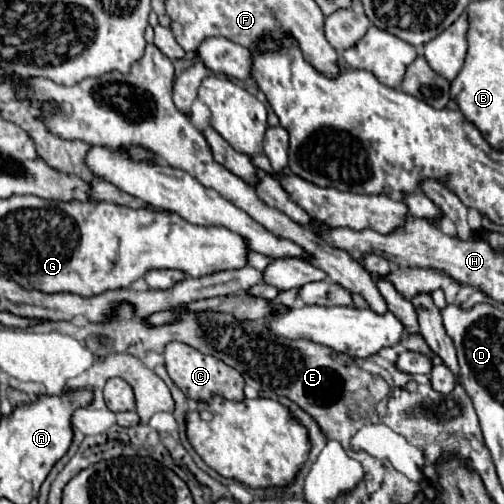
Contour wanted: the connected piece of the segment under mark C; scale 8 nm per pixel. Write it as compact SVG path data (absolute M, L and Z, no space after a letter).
M170 342L164 350L164 360L166 360L166 370L168 370L170 378L188 398L202 400L202 402L210 402L212 396L222 396L232 402L238 402L244 398L242 374L214 356L206 356L206 354L194 350L192 346L186 346L182 342Z

